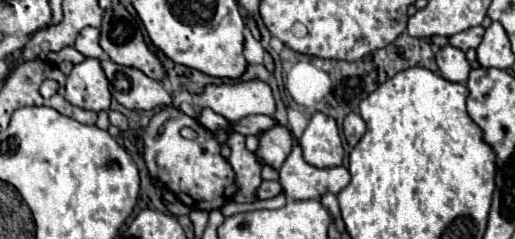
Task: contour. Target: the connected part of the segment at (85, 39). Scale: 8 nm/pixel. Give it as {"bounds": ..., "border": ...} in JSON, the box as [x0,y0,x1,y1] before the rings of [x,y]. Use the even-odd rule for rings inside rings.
{"bounds":[74,27,106,59],"border":[[[86,27],[86,29],[82,29],[82,31],[80,31],[80,35],[78,35],[76,43],[74,43],[74,49],[76,49],[76,51],[80,51],[84,57],[104,59],[104,57],[106,57],[106,53],[104,53],[104,51],[102,51],[102,47],[98,45],[98,37],[100,37],[98,29],[94,29],[94,27]]]}

